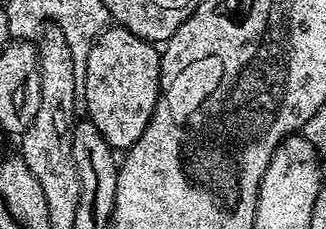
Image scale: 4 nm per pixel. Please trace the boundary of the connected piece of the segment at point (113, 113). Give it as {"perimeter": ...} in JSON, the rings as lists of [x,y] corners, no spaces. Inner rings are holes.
{"perimeter":[[[108,30],[99,37],[97,43],[93,44],[88,55],[86,66],[86,82],[82,89],[82,104],[88,107],[87,119],[98,126],[102,138],[113,150],[127,150],[132,147],[138,138],[142,138],[142,130],[152,117],[152,111],[156,109],[156,100],[160,96],[160,52],[157,45],[138,38],[129,32]]]}

